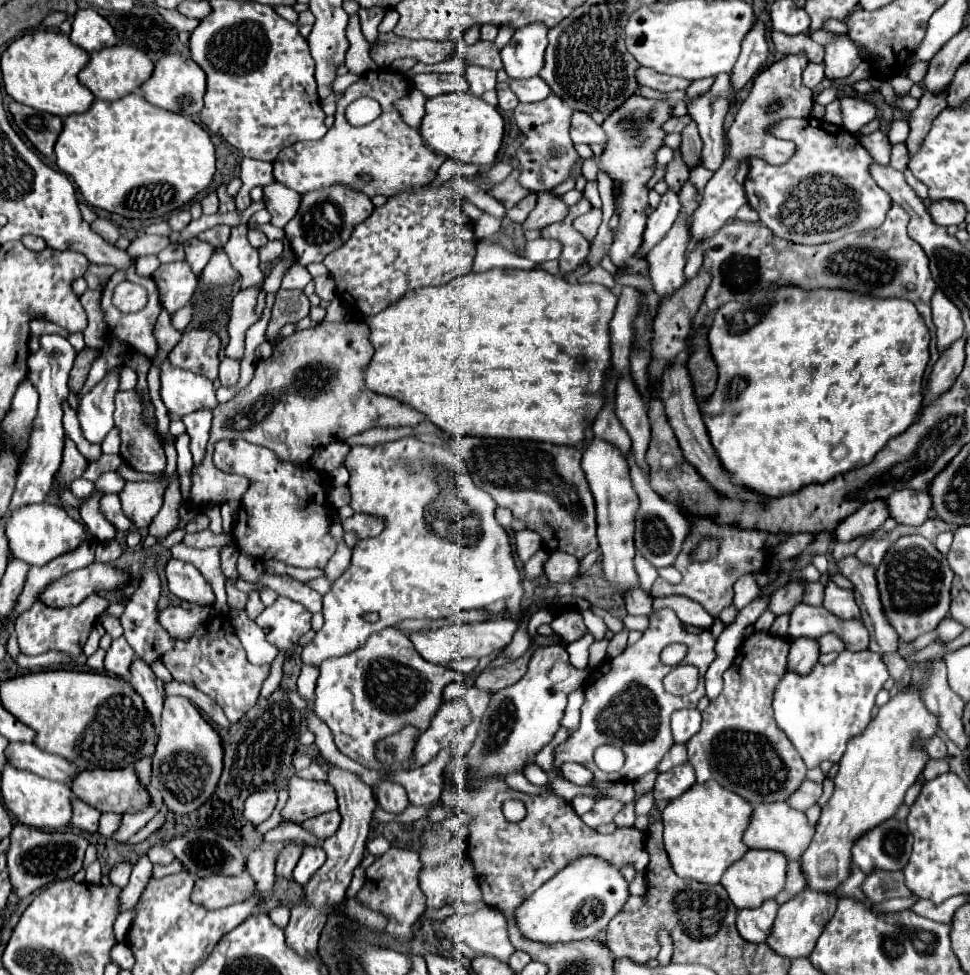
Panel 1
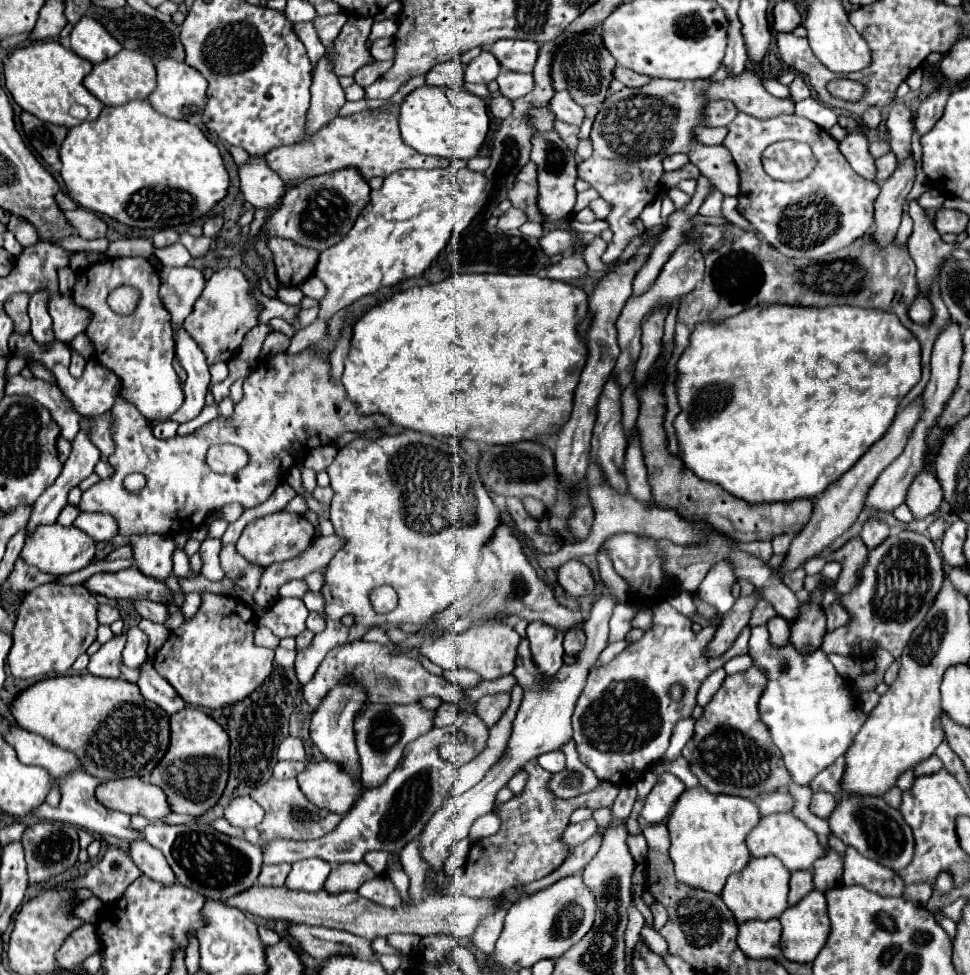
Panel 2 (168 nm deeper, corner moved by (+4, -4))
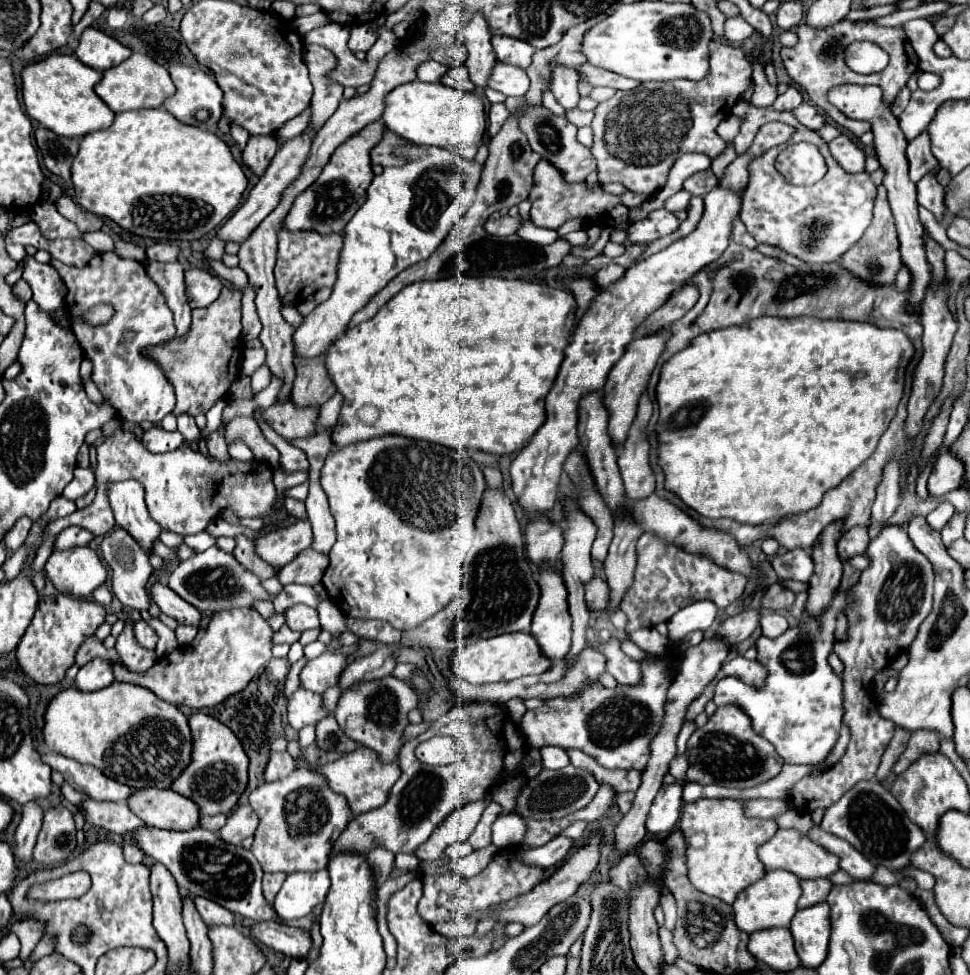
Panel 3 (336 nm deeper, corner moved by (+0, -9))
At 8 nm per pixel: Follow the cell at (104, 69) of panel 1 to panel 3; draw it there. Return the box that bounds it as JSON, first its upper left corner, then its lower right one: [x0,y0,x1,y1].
[94,53,174,113]

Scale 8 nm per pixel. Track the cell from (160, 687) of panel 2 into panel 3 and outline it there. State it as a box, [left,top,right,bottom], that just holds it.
[116,623,158,673]

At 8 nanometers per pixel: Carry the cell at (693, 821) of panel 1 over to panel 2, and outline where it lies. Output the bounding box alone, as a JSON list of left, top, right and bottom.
[666,786,760,894]

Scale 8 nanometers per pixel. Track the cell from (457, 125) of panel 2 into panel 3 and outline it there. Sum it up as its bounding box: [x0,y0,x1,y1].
[382,81,486,149]

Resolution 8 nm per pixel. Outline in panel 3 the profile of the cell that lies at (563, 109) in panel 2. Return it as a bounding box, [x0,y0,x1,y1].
[552,67,578,109]

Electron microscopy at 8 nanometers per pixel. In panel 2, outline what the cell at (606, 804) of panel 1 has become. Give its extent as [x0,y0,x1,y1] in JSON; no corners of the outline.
[562,820,598,848]

